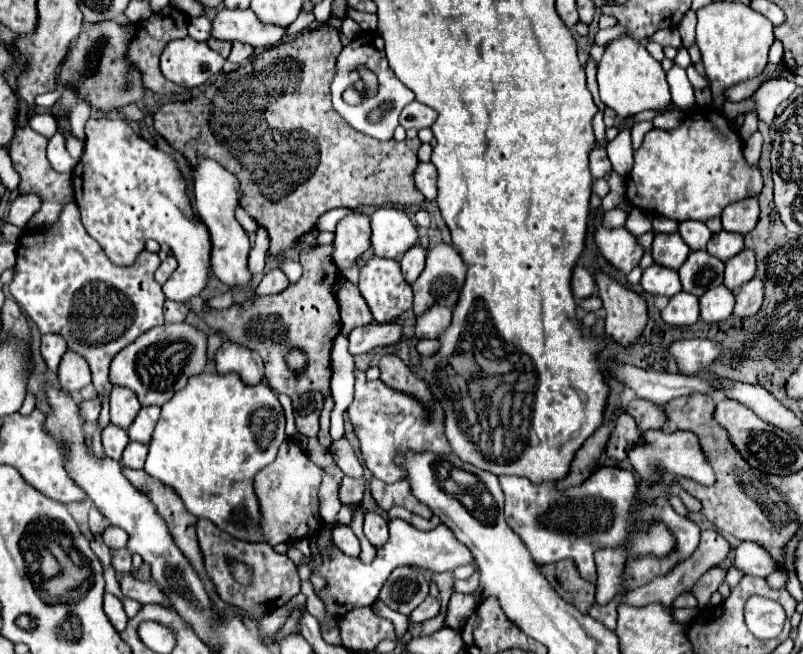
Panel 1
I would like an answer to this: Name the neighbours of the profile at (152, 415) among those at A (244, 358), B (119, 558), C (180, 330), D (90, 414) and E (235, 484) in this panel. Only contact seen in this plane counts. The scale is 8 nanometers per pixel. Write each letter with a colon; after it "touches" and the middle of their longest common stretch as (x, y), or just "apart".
A: apart
B: apart
C: touches (151, 405)
D: apart
E: touches (155, 426)

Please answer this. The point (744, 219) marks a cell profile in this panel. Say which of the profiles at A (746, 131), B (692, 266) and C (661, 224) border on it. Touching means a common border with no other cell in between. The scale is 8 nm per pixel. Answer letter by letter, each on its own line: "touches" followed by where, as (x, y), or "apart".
A: apart
B: apart
C: apart

